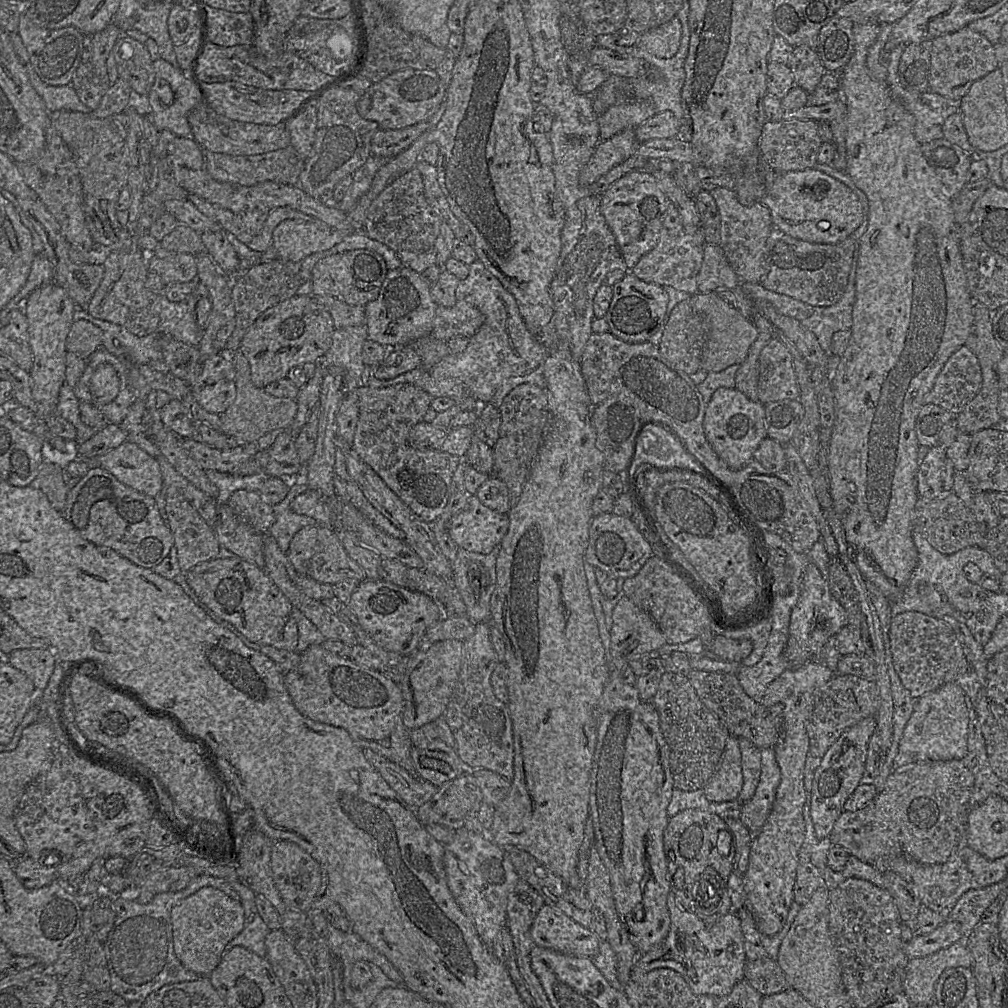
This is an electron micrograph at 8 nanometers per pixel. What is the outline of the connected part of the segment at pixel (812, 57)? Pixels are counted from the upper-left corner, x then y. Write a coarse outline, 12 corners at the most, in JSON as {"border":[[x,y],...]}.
{"border":[[794,47],[795,85],[814,91],[827,72],[816,49]]}

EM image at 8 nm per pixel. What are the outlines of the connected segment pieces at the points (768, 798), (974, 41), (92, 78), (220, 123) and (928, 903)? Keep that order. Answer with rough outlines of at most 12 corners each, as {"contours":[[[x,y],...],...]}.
{"contours":[[[773,748],[760,749],[754,795],[740,821],[755,836],[771,810],[781,773]],[[968,26],[933,40],[929,91],[961,100],[997,68]],[[121,30],[85,34],[71,85],[93,110],[112,86],[107,59]],[[205,102],[188,114],[203,149],[236,156],[290,145],[284,122],[240,122]],[[963,837],[943,864],[912,868],[921,905],[947,919],[979,889],[963,858]]]}

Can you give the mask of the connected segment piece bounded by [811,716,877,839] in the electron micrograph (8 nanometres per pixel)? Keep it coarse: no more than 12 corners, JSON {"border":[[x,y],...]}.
{"border":[[875,716],[844,731],[814,774],[811,818],[829,837],[865,770]]}

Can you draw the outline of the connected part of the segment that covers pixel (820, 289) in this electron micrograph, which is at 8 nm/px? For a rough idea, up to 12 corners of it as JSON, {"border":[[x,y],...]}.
{"border":[[773,228],[760,284],[817,307],[843,296],[855,241]]}

